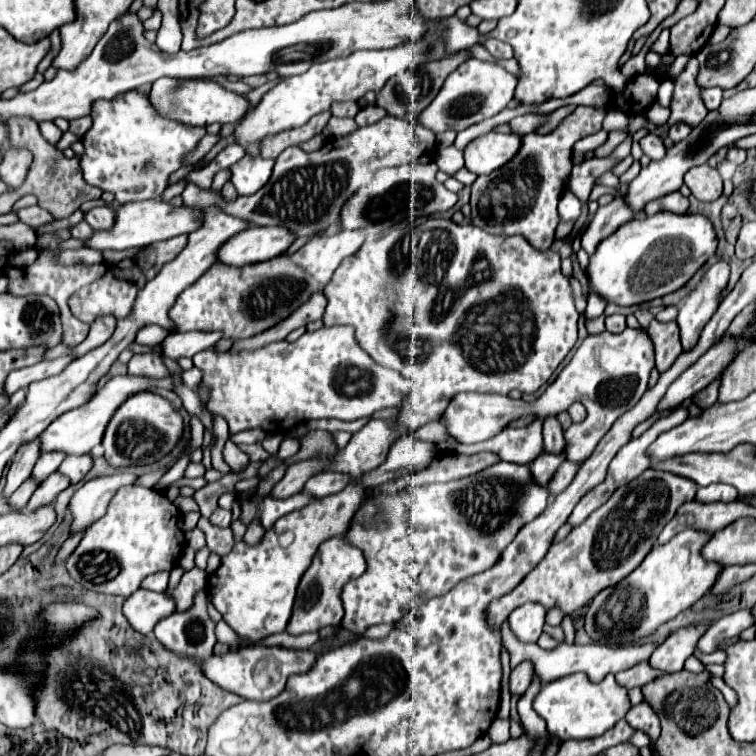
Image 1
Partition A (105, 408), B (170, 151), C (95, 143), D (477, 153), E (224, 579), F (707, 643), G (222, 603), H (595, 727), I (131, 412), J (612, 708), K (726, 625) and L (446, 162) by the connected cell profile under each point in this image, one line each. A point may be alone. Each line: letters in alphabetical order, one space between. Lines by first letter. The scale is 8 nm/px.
A
B C
D
E G
F K
H J
I
L

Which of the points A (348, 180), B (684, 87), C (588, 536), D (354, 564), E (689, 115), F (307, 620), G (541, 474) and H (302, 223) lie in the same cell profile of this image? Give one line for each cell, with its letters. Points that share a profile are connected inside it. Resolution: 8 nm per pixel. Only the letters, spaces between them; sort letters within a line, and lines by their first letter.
A H
B E
C
D F
G

